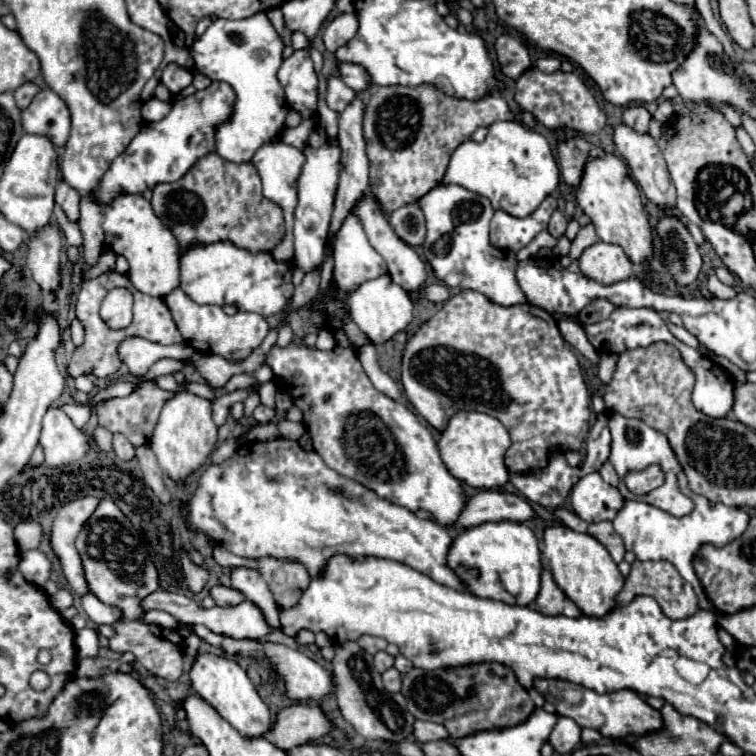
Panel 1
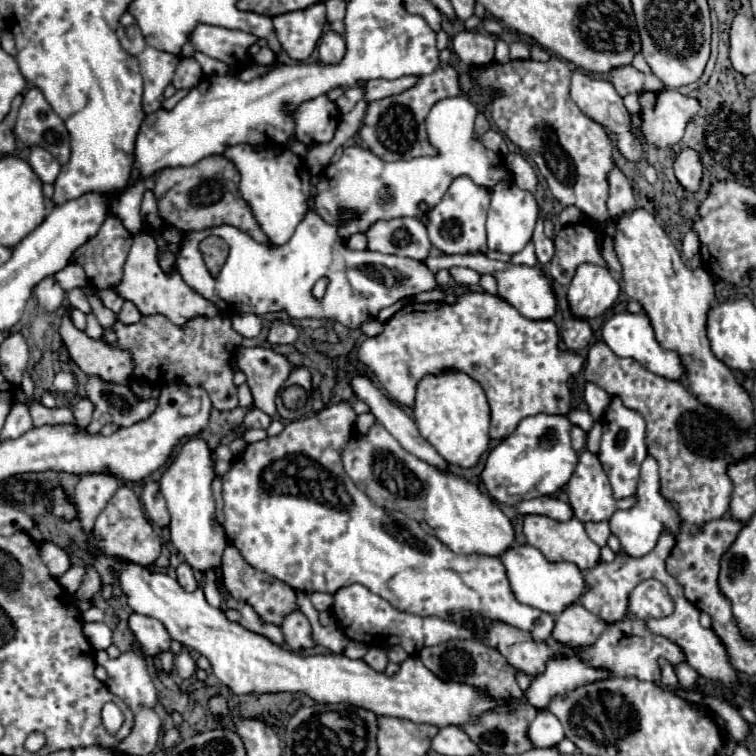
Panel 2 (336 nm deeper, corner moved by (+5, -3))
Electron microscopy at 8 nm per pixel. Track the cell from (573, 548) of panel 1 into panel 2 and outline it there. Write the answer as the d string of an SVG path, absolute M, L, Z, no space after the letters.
M525 516L523 534L525 534L527 542L531 546L535 546L537 550L541 550L541 554L549 562L573 562L579 566L581 572L587 572L599 564L599 546L593 540L589 540L589 536L583 528L583 522L579 522L577 518L559 522L559 520L547 518L547 516Z

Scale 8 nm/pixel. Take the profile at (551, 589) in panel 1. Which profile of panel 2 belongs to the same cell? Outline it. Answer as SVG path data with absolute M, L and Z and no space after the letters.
M581 604L567 606L555 620L553 638L567 646L587 646L605 630L605 622L585 610Z

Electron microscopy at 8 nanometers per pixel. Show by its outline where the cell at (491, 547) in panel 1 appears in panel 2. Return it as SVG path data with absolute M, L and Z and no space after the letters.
M515 544L507 548L499 558L507 570L507 578L509 578L511 590L517 596L517 600L537 610L543 610L547 614L563 612L569 604L579 600L581 592L585 592L583 574L575 564L547 562L545 556L531 544Z

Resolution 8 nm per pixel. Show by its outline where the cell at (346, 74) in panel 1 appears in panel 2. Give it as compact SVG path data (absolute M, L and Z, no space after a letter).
M403 76L397 80L369 80L365 82L365 102L381 100L393 94L401 94L417 82L417 76Z

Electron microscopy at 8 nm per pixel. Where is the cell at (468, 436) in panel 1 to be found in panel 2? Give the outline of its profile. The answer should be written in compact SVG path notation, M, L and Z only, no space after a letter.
M463 372L425 376L417 386L413 416L421 436L441 454L449 466L473 468L489 448L491 412L483 388Z

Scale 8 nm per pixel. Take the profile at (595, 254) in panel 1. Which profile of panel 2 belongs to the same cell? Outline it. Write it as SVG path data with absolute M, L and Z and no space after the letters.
M581 264L569 284L569 304L575 316L595 318L601 316L619 296L619 284L605 266Z

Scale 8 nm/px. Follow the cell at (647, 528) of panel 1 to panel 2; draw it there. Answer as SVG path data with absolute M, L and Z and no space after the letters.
M647 456L645 462L641 464L641 478L639 478L639 486L637 486L637 504L629 510L617 510L611 516L609 524L611 524L611 532L619 538L623 552L633 558L641 558L641 556L649 554L655 548L655 544L663 532L669 532L677 538L677 534L681 530L681 518L679 518L677 510L661 496L659 464L653 456Z

